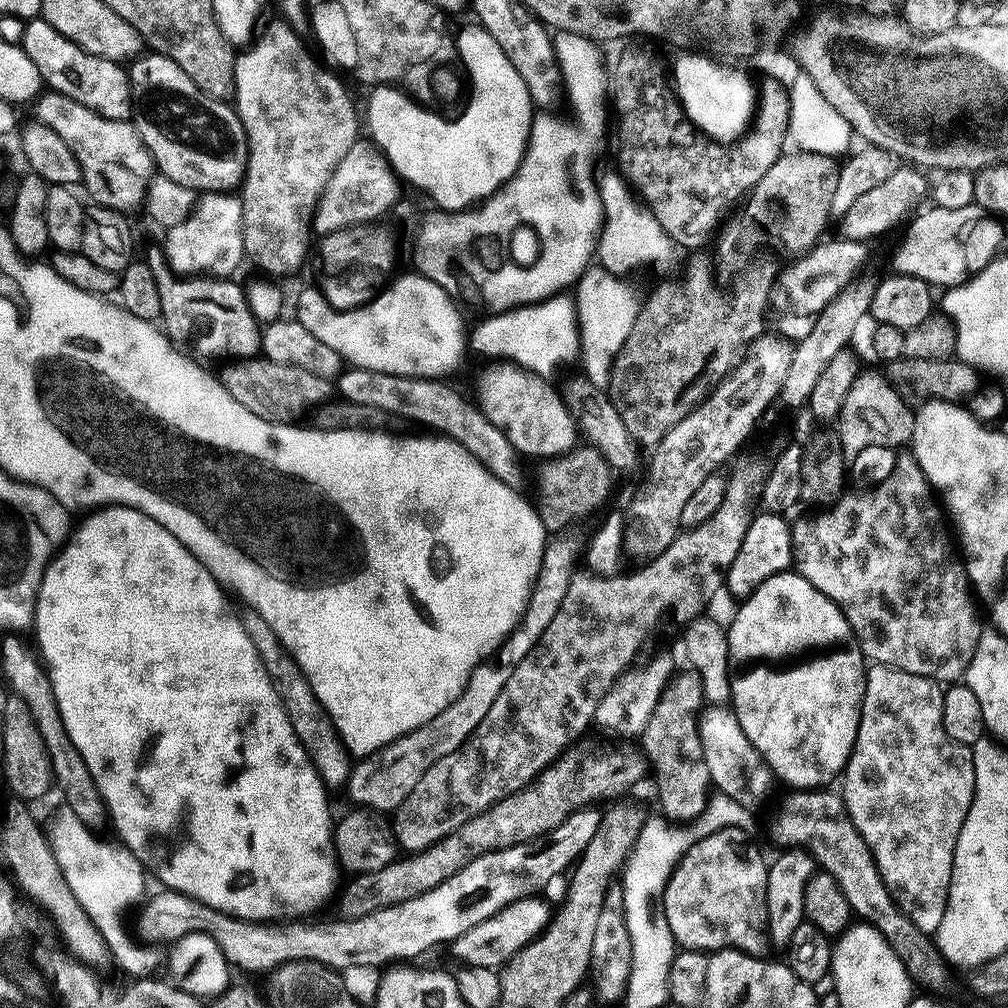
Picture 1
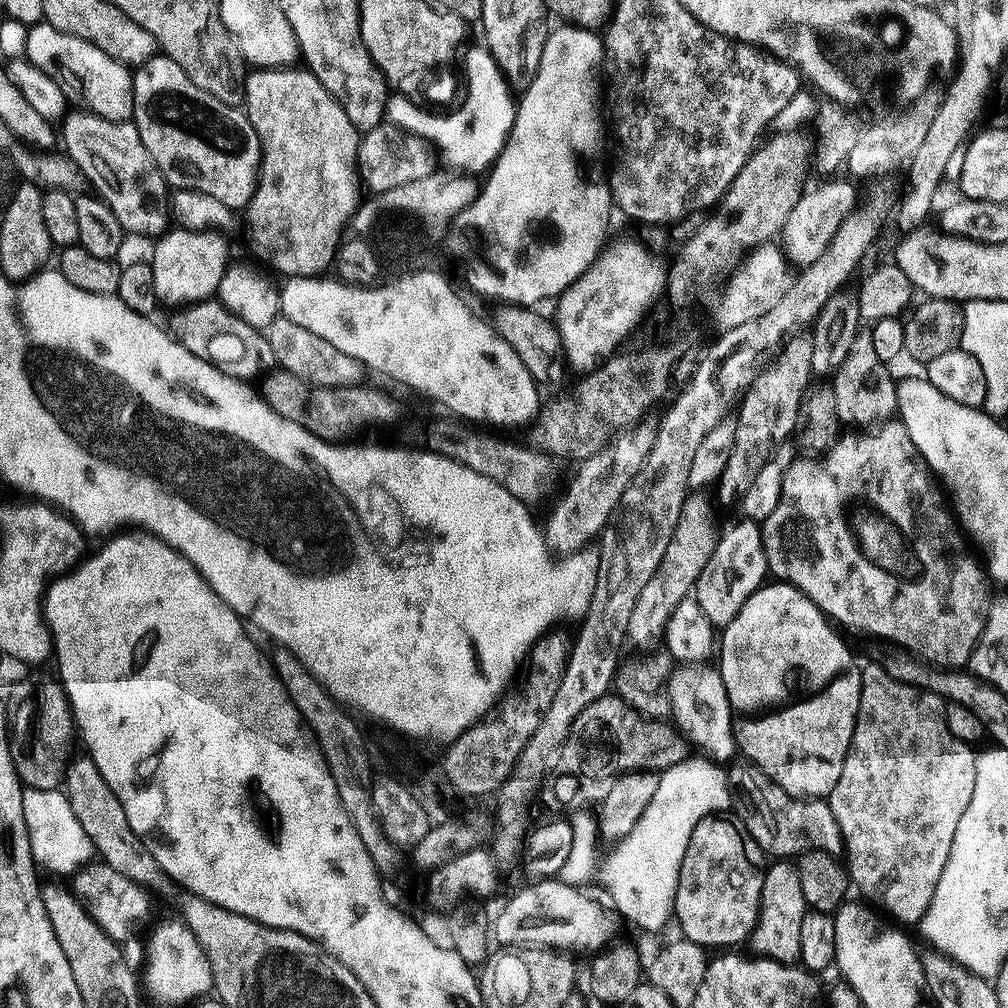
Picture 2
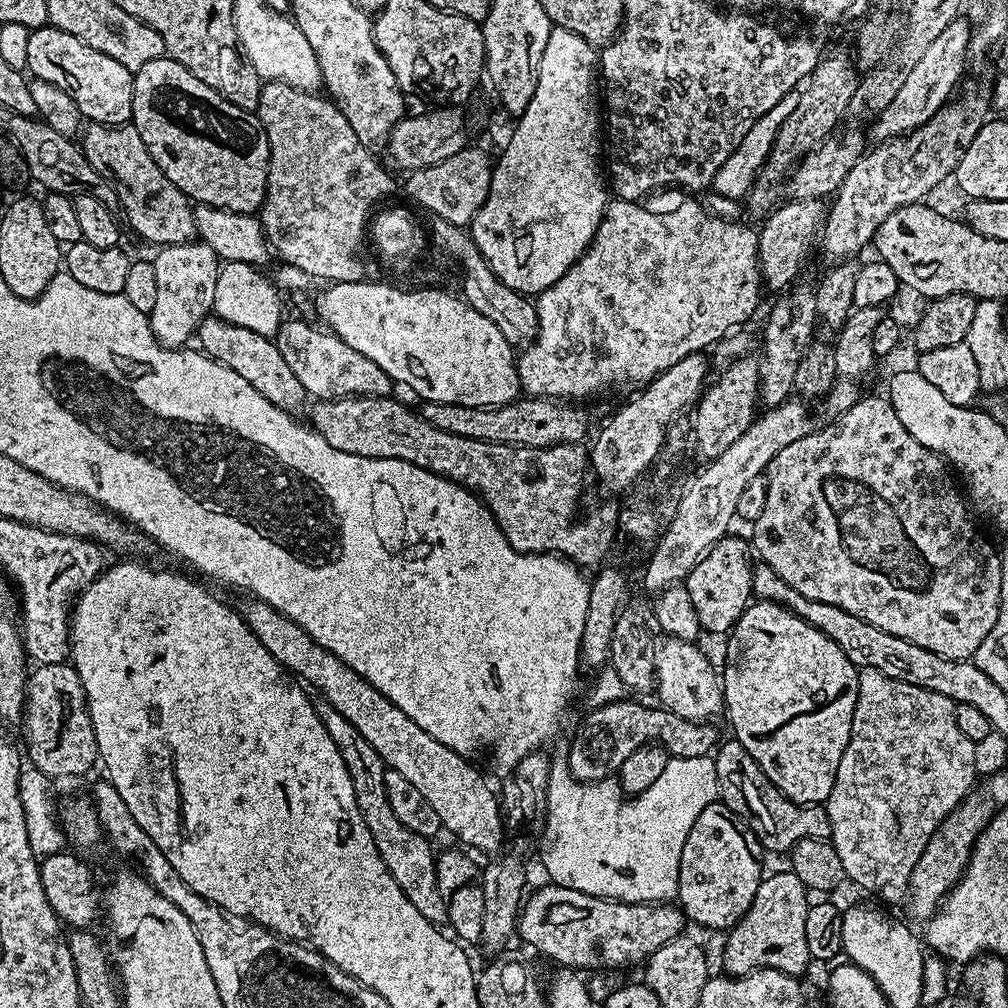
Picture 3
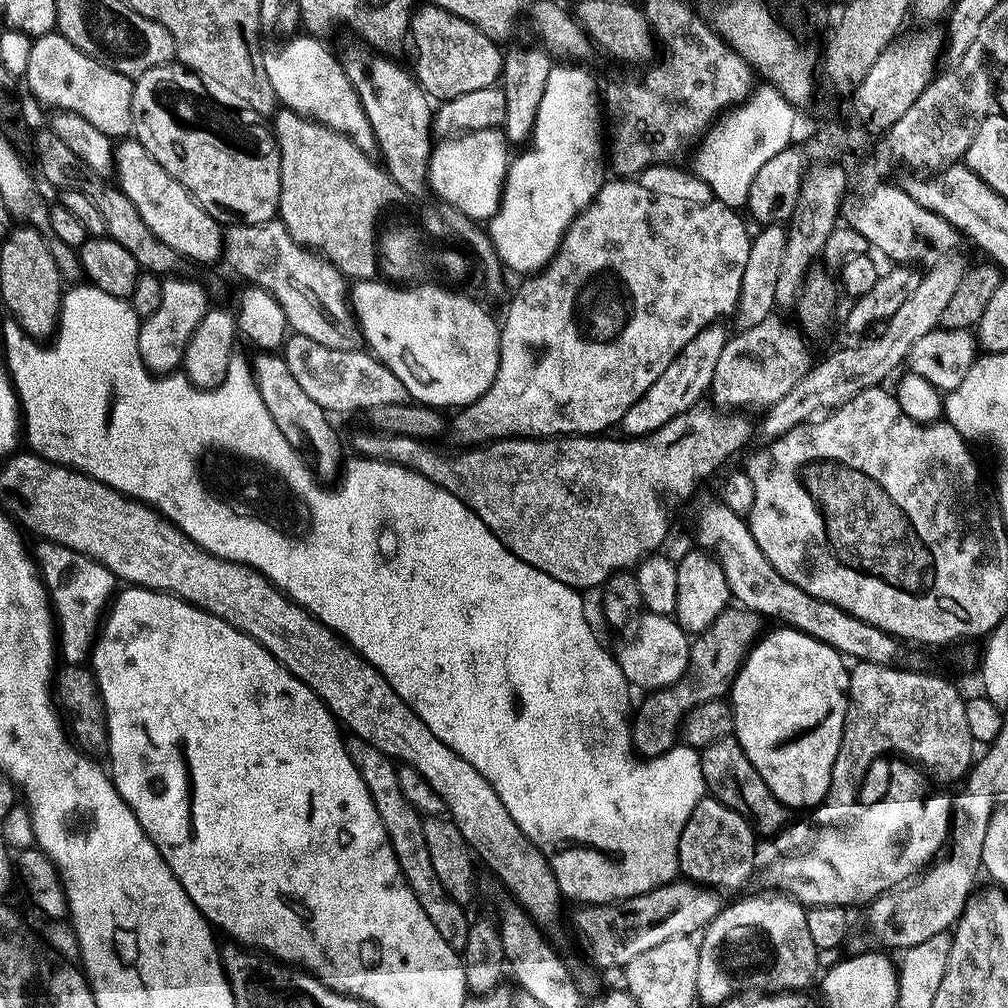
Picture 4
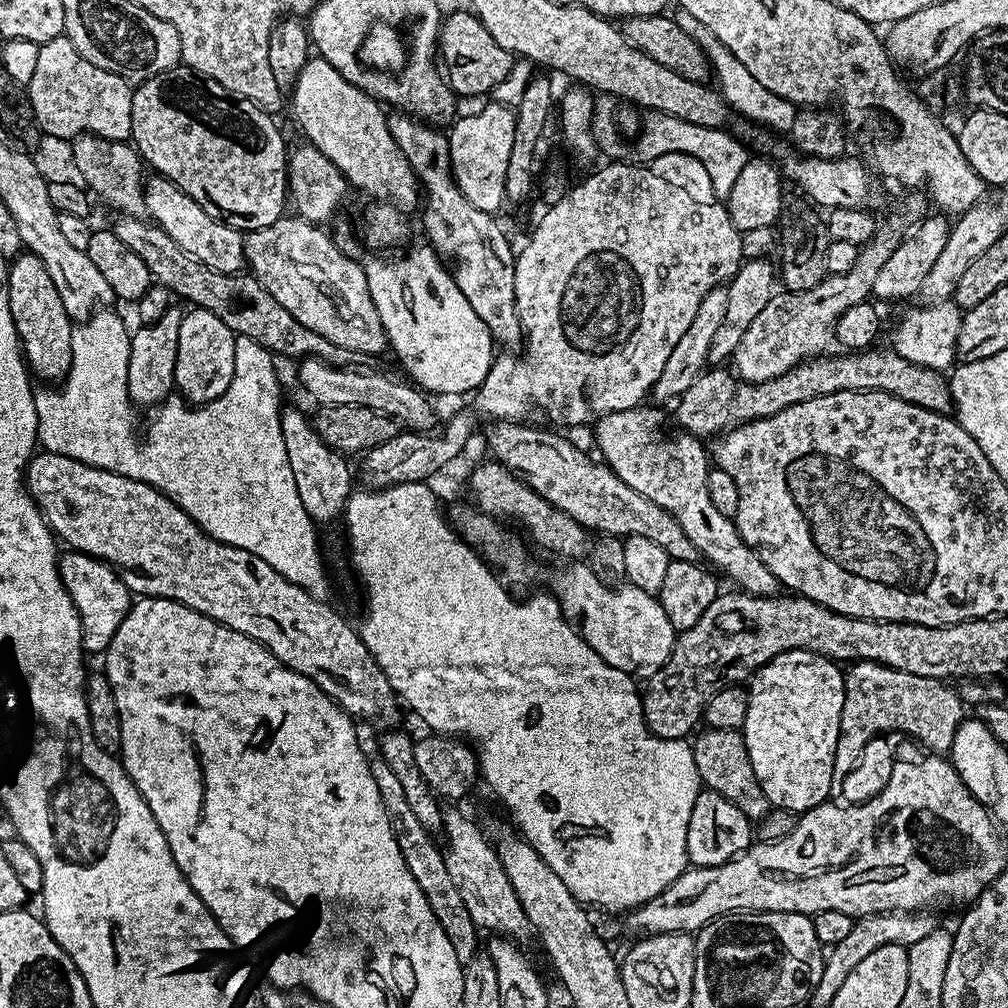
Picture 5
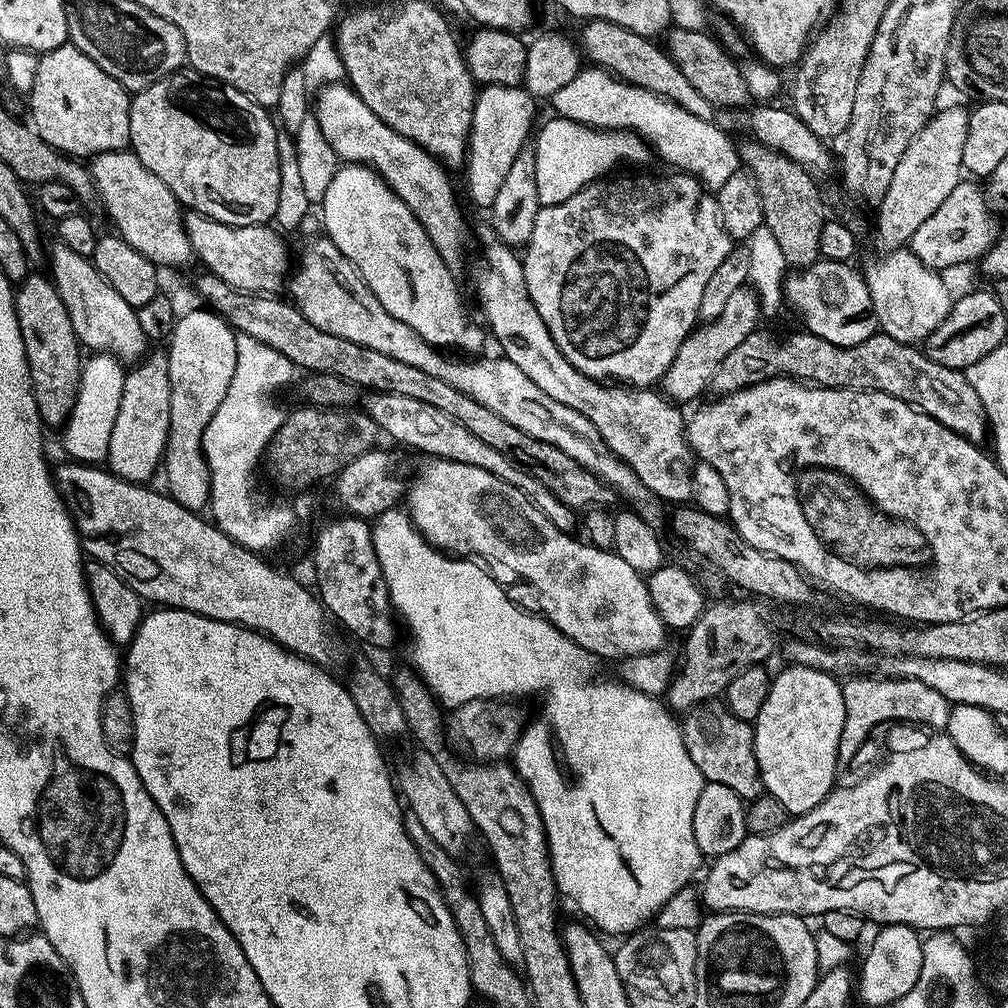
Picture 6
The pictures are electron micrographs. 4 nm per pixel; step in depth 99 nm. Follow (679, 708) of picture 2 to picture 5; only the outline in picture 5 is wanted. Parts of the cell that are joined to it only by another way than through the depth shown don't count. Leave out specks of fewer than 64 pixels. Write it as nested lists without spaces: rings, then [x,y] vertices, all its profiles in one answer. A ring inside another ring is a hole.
[[[568,562],[560,567],[564,568],[558,569],[552,576],[551,595],[555,596],[566,619],[591,646],[594,654],[633,677],[647,678],[654,675],[670,658],[678,635],[676,628],[670,626],[670,618],[666,618],[666,610],[662,610],[659,599],[653,593],[638,590],[627,582],[615,587],[604,584],[588,562]]]

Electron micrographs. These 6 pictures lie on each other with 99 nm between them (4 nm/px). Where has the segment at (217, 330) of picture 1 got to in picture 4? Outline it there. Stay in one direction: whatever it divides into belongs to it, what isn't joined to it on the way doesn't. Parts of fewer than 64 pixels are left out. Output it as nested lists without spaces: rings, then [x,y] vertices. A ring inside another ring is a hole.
[[[260,352],[257,360],[251,361],[252,377],[256,379],[258,390],[262,394],[262,402],[266,402],[266,410],[270,410],[270,418],[286,434],[286,442],[294,446],[294,450],[304,457],[313,473],[321,481],[328,482],[341,471],[340,436],[332,429],[329,413],[324,411],[314,398],[306,398],[306,390],[298,386],[294,374],[290,374],[290,366],[286,366],[283,355],[276,352]]]

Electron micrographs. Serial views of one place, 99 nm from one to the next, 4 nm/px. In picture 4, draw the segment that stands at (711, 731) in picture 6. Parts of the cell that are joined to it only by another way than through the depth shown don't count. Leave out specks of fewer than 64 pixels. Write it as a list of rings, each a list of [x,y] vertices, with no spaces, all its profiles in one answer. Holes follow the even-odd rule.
[[[735,735],[722,738],[703,748],[700,752],[700,765],[704,775],[705,789],[716,799],[721,800],[730,810],[742,816],[752,827],[753,833],[772,838],[785,824],[789,823],[789,809],[785,808],[782,802],[778,802],[774,794],[770,794],[770,786],[762,782],[762,774],[754,770],[754,762],[746,758],[746,750],[742,750]]]

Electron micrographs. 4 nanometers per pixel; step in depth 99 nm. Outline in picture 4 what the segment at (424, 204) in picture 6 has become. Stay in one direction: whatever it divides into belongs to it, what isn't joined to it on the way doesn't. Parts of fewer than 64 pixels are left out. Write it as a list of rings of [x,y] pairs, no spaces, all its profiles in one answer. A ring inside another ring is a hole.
[[[297,34],[277,43],[280,44],[277,48],[267,49],[264,52],[266,78],[270,78],[270,86],[283,107],[349,136],[363,152],[375,153],[377,146],[370,118],[366,118],[358,94],[354,86],[350,86],[337,53],[332,53],[324,42],[319,36]]]

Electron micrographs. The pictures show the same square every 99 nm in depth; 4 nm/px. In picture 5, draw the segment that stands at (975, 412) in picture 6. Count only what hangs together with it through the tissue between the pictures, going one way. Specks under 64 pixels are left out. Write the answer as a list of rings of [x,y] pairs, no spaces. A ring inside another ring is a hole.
[[[872,346],[865,351],[849,351],[844,354],[846,356],[814,356],[810,360],[803,360],[786,374],[770,378],[761,384],[749,384],[747,380],[741,380],[735,371],[724,366],[709,367],[679,396],[675,405],[676,420],[683,431],[693,436],[715,437],[740,424],[778,414],[778,410],[786,410],[786,406],[794,406],[815,396],[835,392],[889,392],[892,396],[931,412],[948,414],[953,411],[952,389],[944,372],[935,372],[932,368],[906,362],[906,358],[899,356],[891,347],[878,347]]]

